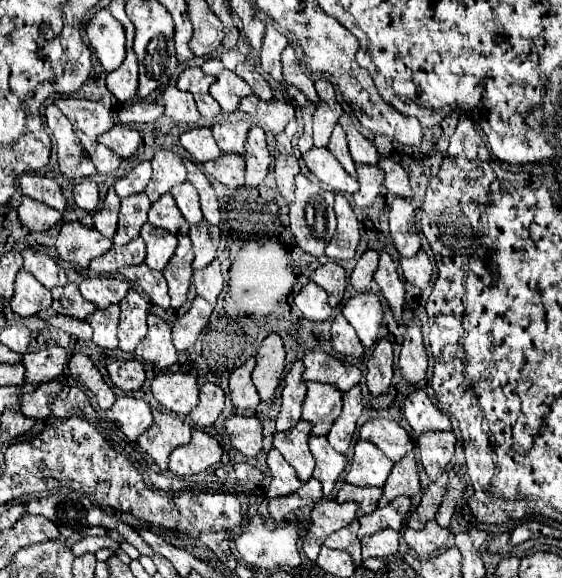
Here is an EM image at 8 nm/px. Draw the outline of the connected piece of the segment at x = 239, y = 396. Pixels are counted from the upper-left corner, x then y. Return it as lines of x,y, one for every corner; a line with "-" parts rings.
249,358
243,366
239,366
237,370
233,370
231,378
229,378
229,392
231,392
231,400
237,408
255,408
261,398
257,394
257,388
251,380
251,372
255,368
255,360

